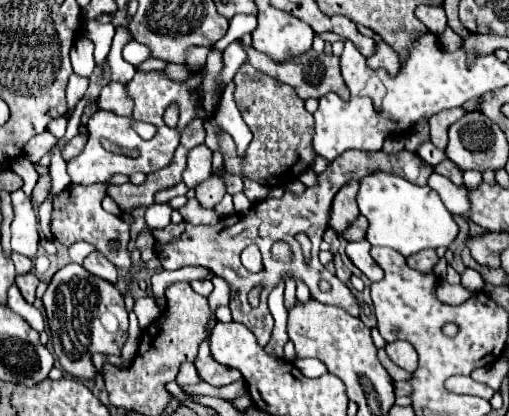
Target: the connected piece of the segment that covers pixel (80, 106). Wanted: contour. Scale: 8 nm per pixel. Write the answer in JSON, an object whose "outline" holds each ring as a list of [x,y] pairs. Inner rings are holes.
{"outline":[[[84,97],[82,98],[82,100],[80,100],[80,102],[78,102],[72,116],[68,120],[65,135],[61,139],[58,139],[58,142],[55,144],[54,148],[64,147],[78,133],[80,119],[83,114],[84,108],[88,102],[92,103],[94,100],[94,97],[89,97],[88,99]]]}

